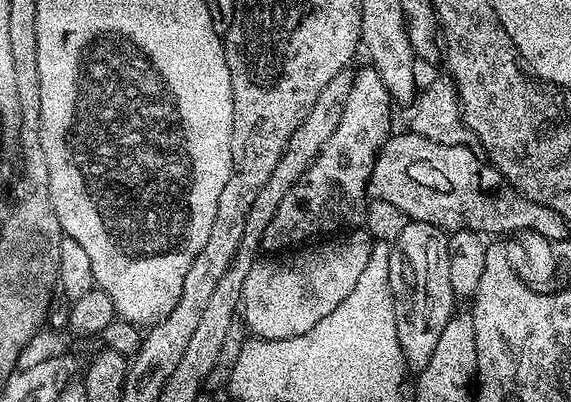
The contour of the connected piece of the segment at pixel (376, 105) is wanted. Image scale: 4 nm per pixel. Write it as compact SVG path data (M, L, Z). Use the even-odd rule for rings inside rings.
M355 82L349 101L345 101L345 113L341 113L341 121L337 129L333 129L333 137L329 137L311 168L285 193L273 221L269 221L263 235L264 252L279 253L275 251L290 243L301 242L303 235L310 233L311 227L339 231L342 227L351 229L364 222L374 160L393 131L391 94L375 87L363 88L362 82ZM355 155L368 155L368 159L364 163L355 163Z

